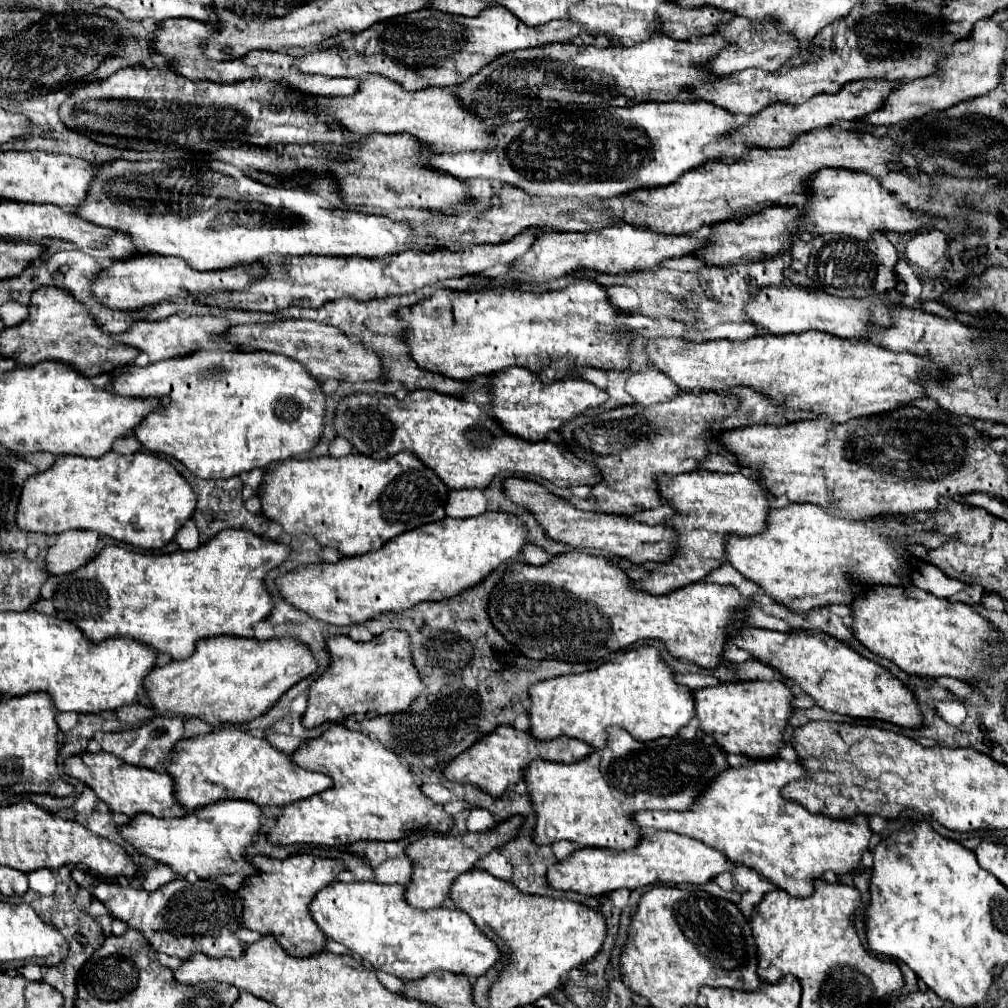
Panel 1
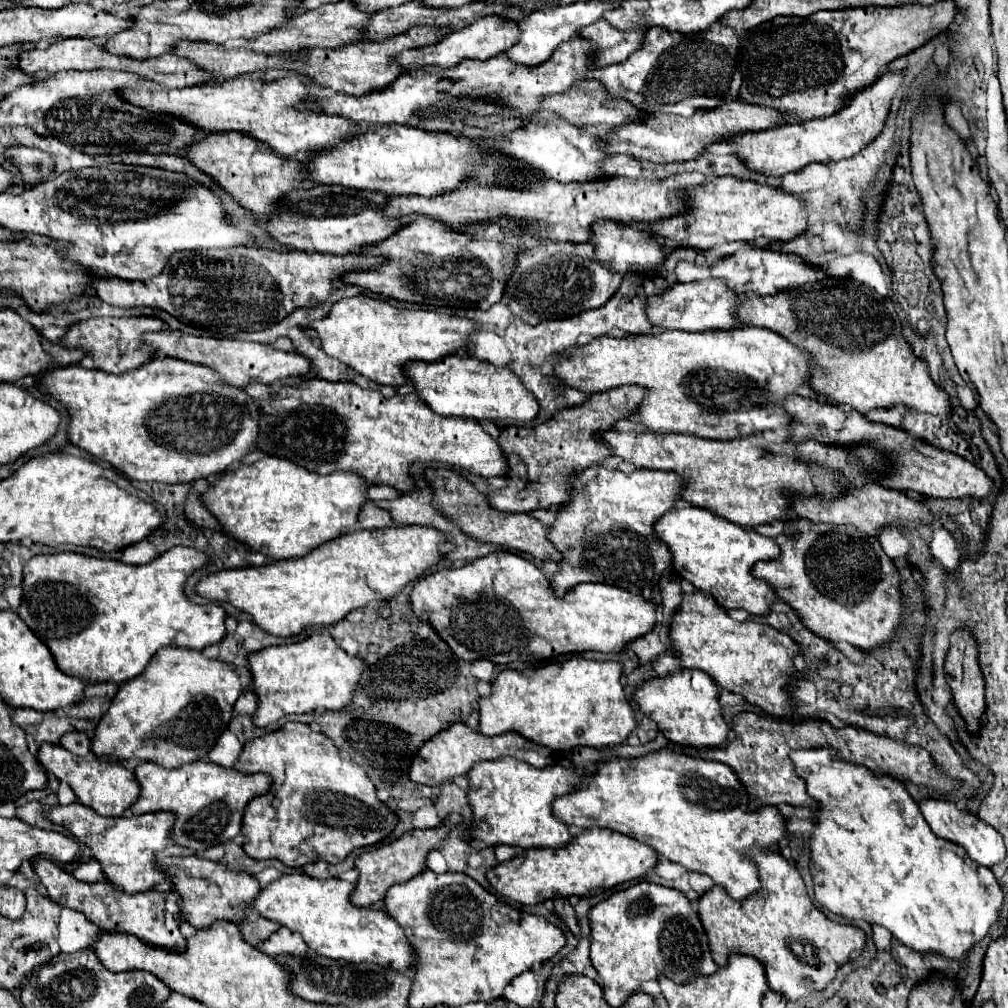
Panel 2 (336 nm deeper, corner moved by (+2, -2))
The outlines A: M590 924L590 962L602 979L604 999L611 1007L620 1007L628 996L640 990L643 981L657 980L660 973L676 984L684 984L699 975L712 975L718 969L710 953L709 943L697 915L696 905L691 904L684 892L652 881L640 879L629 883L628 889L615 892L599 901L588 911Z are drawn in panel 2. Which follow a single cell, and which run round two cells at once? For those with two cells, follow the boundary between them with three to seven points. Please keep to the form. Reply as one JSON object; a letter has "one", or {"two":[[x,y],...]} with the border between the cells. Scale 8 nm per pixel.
{"A":"one"}

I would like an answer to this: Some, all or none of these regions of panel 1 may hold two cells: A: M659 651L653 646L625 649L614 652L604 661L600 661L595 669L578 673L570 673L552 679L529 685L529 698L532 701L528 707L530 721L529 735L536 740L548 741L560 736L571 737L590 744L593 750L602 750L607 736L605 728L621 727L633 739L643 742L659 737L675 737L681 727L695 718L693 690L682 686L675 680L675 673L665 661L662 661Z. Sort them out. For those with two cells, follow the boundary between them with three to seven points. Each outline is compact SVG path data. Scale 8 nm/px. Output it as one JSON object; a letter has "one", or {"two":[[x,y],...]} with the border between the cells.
{"A":"one"}

